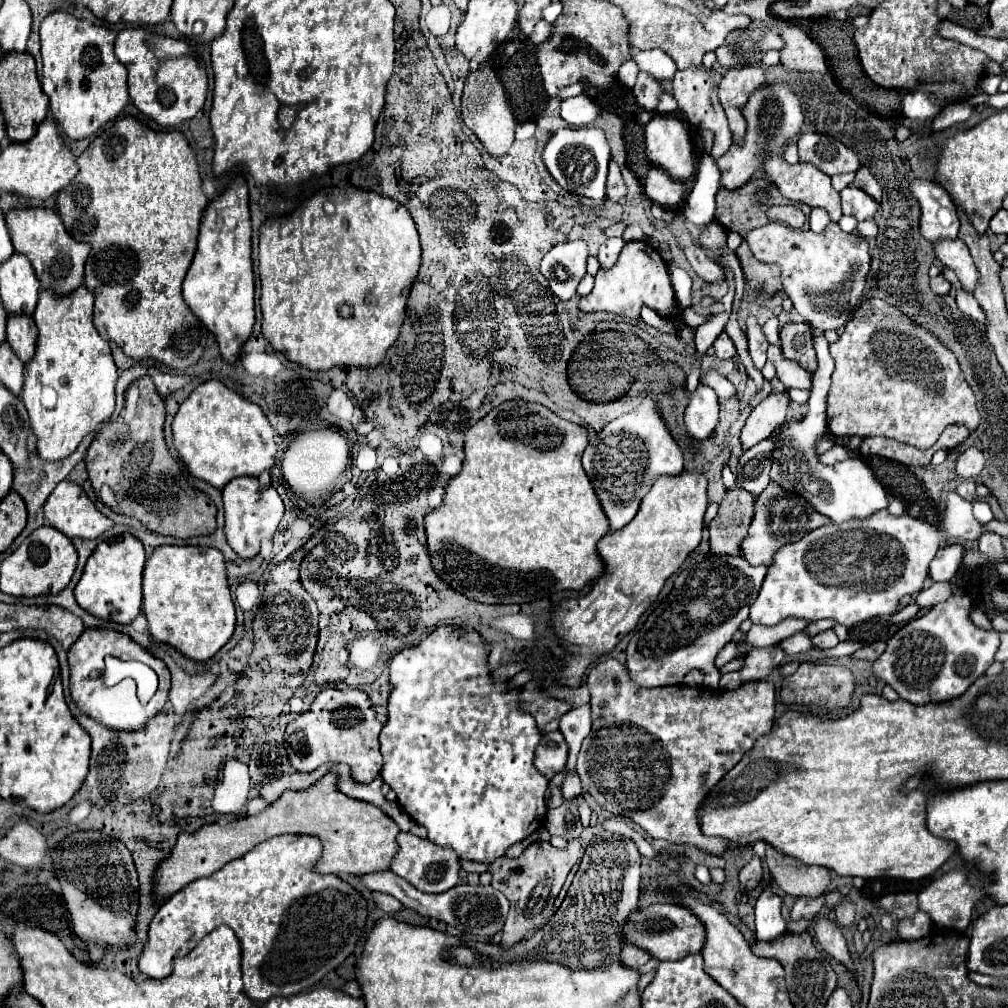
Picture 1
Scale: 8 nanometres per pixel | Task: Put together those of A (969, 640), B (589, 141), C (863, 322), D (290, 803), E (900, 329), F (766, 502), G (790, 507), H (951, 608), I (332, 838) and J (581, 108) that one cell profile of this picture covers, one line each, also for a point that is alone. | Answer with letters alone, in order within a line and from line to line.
A H
B
C E
D I
F G
J

